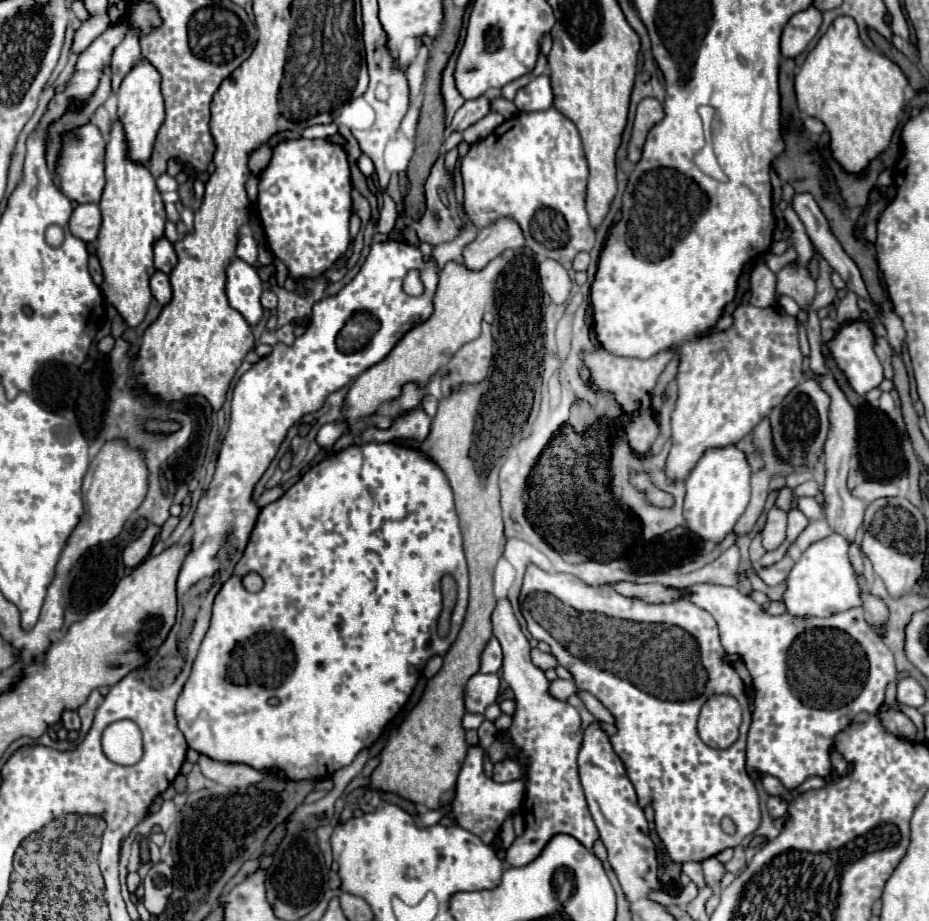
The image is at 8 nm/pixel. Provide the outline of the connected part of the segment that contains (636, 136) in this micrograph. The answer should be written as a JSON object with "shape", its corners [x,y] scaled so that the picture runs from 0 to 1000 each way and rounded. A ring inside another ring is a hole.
{"shape":[[[694,106],[686,115],[686,126],[684,126],[684,135],[681,135],[681,148],[679,148],[679,154],[677,154],[677,174],[681,178],[686,178],[688,172],[690,172],[696,143],[709,130],[714,130],[714,126],[716,126],[714,113],[709,109],[705,109],[705,106]]]}

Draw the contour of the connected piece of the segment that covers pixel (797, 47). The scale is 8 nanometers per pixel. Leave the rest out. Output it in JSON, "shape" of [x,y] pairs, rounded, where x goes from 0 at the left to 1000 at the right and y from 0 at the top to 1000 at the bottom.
{"shape":[[[869,9],[864,13],[858,13],[845,28],[841,37],[841,61],[843,63],[856,63],[860,61],[869,48],[875,43],[884,28],[884,13],[877,13],[877,9]]]}

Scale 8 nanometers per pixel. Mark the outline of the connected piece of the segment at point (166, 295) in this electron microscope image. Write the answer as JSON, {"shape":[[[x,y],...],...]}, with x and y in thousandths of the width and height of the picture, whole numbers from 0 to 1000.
{"shape":[[[167,295],[165,300],[163,300],[163,317],[165,317],[165,321],[169,324],[169,328],[173,330],[173,332],[178,332],[182,326],[184,326],[184,308],[182,308],[182,300],[180,298],[175,298],[175,295]]]}

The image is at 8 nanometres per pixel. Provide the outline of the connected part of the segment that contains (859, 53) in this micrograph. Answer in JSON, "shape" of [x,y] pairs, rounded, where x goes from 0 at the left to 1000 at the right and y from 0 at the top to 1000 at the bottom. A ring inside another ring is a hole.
{"shape":[[[916,17],[897,22],[856,83],[860,117],[890,137],[897,172],[912,187],[931,185],[931,180],[957,159],[968,135],[966,126],[974,115],[974,93],[976,85],[968,72],[929,48],[922,24]]]}

